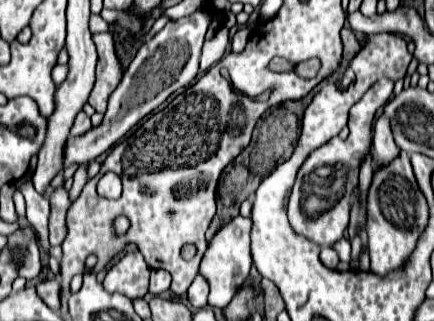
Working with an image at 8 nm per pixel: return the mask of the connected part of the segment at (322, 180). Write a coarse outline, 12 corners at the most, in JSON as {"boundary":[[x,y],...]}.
{"boundary":[[381,78],[351,108],[349,138],[301,166],[295,232],[333,246],[349,226],[373,122],[393,92]]}

